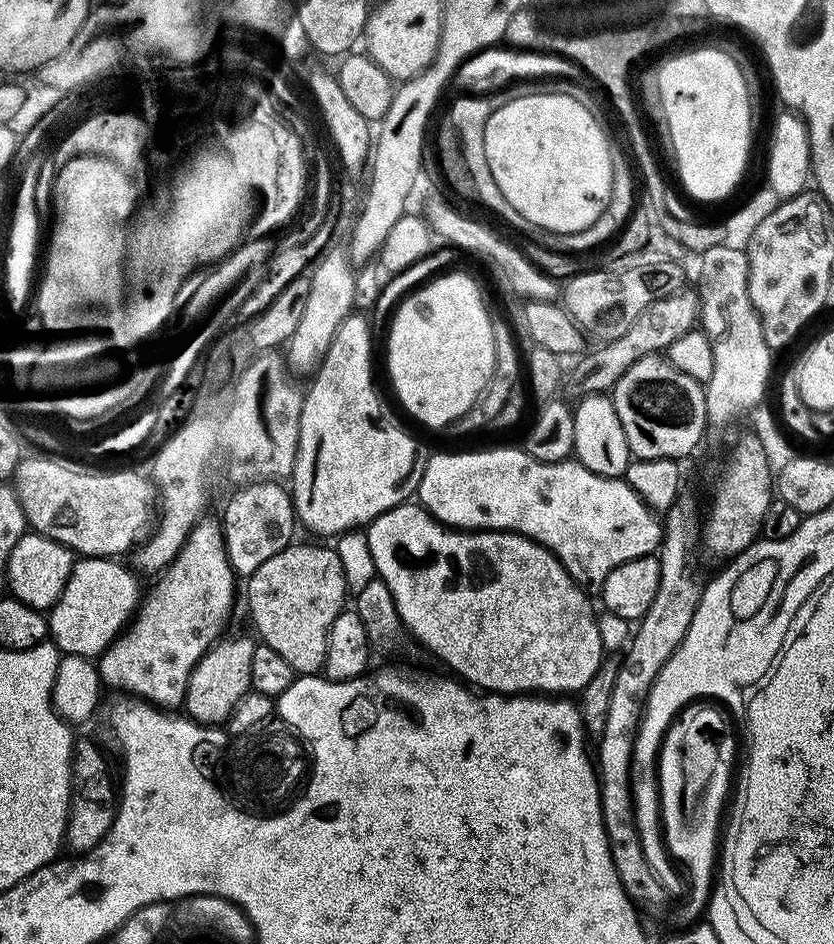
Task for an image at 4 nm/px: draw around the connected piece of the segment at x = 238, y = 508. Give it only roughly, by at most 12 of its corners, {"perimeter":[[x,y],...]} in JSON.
{"perimeter":[[248,482],[222,515],[224,549],[247,578],[293,543],[292,493]]}

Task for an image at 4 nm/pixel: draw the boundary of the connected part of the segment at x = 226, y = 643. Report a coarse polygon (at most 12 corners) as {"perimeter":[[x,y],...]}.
{"perimeter":[[225,635],[194,666],[189,720],[227,725],[252,692],[257,641]]}

